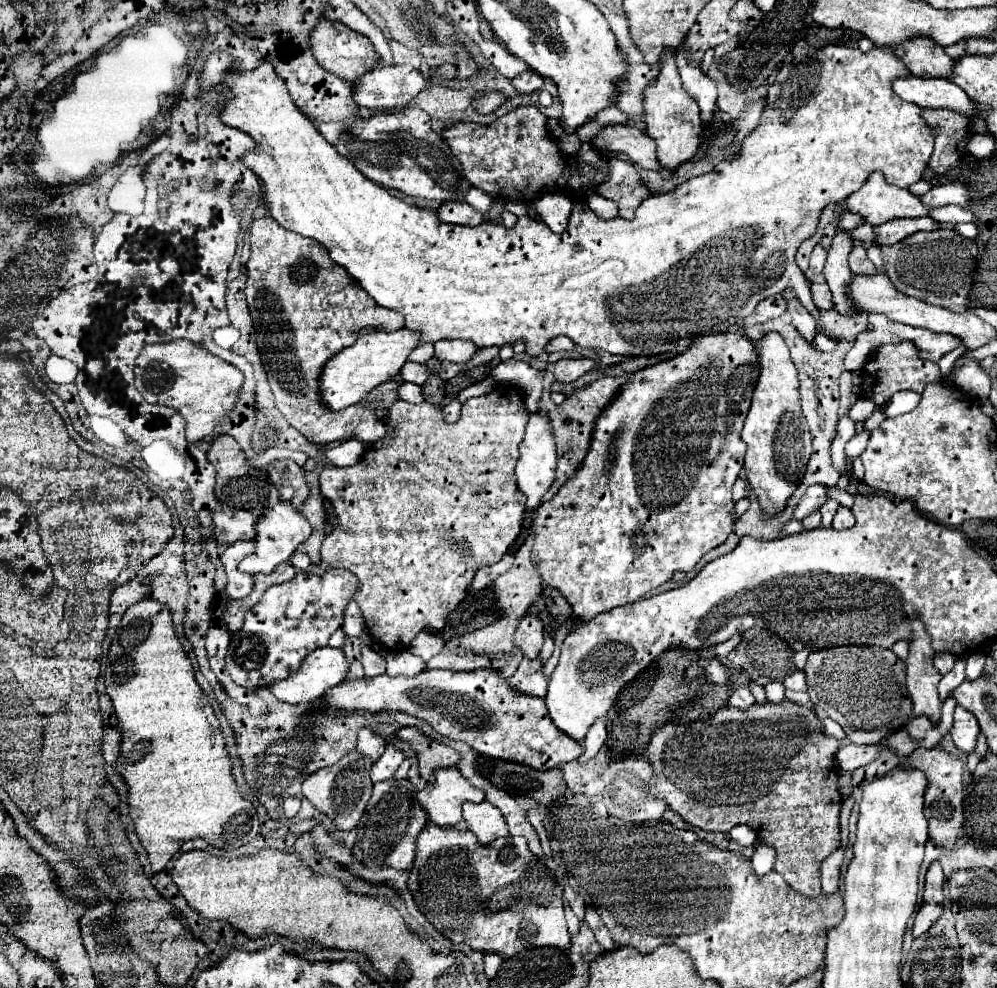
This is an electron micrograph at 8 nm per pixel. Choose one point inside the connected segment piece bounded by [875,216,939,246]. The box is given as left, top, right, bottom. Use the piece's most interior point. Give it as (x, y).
(892, 232)

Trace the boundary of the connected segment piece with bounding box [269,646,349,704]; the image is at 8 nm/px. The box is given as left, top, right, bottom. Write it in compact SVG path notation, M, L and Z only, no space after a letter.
M325 646L325 648L319 648L319 650L311 652L303 660L303 664L301 664L301 668L297 672L293 672L285 680L273 682L269 688L283 702L289 702L289 704L307 704L307 702L313 702L315 698L325 696L325 692L331 690L333 686L341 684L347 678L347 674L349 674L349 660L347 660L345 652L341 648Z

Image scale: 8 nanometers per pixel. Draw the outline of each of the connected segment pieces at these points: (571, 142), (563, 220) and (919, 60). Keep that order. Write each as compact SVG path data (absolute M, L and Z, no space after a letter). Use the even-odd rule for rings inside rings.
M549 118L549 122L547 122L549 132L559 140L559 146L561 146L561 150L563 150L565 154L575 154L575 152L581 148L581 142L579 142L577 134L565 134L565 132L559 130L559 126L555 126L555 124L559 124L559 122L557 122L555 118Z
M549 192L543 194L535 202L537 216L553 230L553 232L563 232L567 226L567 220L573 210L573 200L567 194L561 192Z
M913 38L901 46L895 46L895 54L903 58L911 74L923 78L949 78L953 74L955 62L929 38Z

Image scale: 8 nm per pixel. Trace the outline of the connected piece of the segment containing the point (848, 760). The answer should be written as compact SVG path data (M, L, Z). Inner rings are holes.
M845 744L837 752L837 766L841 770L857 770L873 760L877 760L877 754L881 754L881 746L857 746L857 744Z

